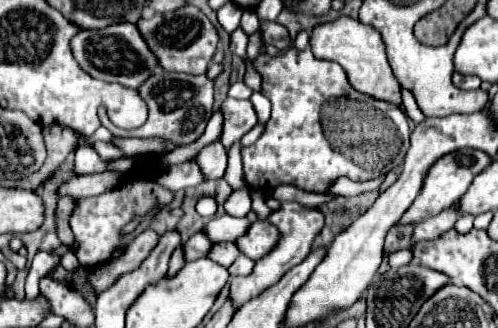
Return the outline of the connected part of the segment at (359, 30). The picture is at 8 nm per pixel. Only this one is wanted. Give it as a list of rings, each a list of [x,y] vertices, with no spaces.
[[[339,17],[329,23],[321,23],[311,31],[311,51],[319,59],[335,61],[343,67],[347,73],[347,79],[351,81],[351,87],[371,95],[375,99],[383,99],[395,105],[401,105],[401,85],[393,77],[393,71],[387,63],[385,45],[379,37],[379,33],[371,25],[363,25],[359,19],[351,17]]]

